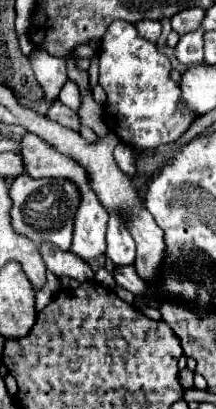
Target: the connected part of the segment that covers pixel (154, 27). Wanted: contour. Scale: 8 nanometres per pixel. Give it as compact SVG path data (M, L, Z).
M142 20L142 22L136 22L134 28L138 30L138 34L150 42L156 42L158 36L160 36L160 22L154 22L154 20Z

